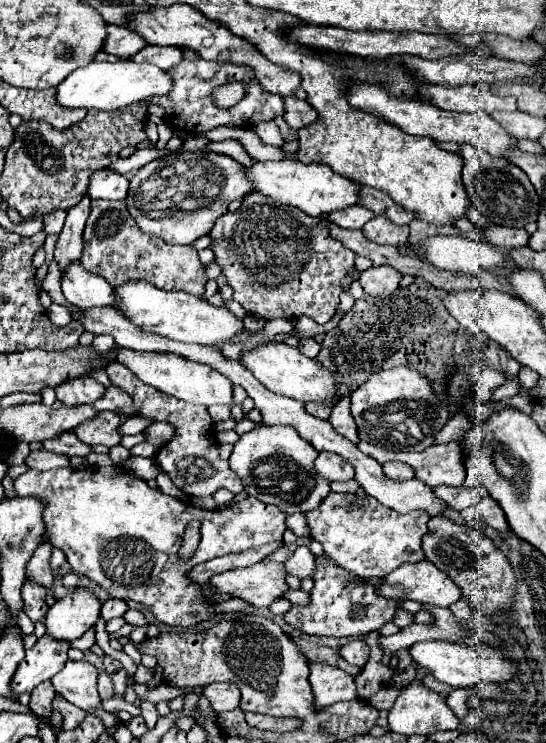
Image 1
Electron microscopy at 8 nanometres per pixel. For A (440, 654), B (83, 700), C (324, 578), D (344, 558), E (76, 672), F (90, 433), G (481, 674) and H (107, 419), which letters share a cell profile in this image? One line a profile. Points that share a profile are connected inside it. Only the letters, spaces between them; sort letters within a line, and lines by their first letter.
A G
B E
C
D
F H

